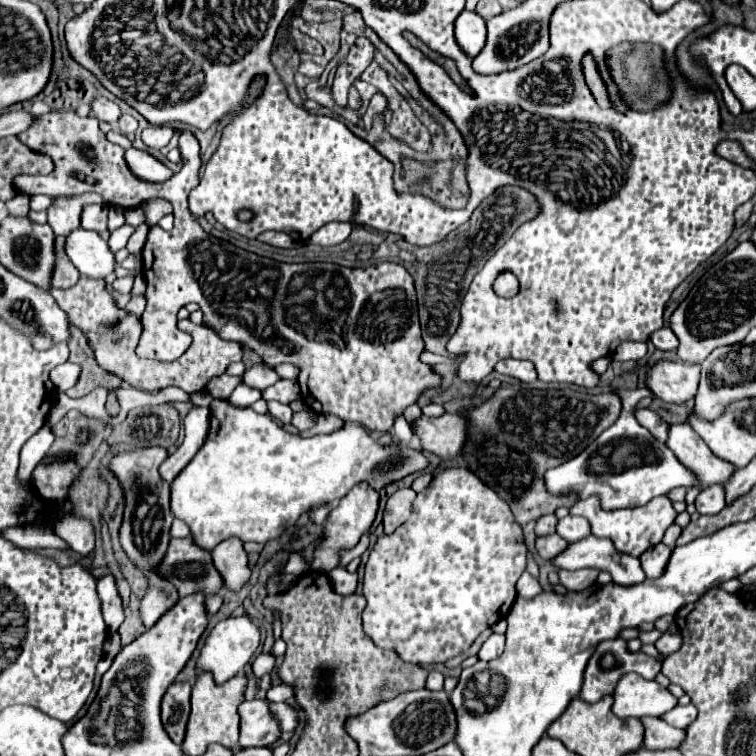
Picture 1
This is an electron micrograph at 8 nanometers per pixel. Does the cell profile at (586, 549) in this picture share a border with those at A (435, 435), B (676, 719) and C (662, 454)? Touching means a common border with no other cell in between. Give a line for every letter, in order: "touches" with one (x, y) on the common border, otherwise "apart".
A: apart
B: apart
C: apart

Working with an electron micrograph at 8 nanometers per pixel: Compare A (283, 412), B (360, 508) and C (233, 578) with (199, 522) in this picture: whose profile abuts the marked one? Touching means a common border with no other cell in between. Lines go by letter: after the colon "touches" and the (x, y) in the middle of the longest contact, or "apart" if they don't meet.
A: touches (274, 419)
B: touches (353, 487)
C: touches (226, 539)

